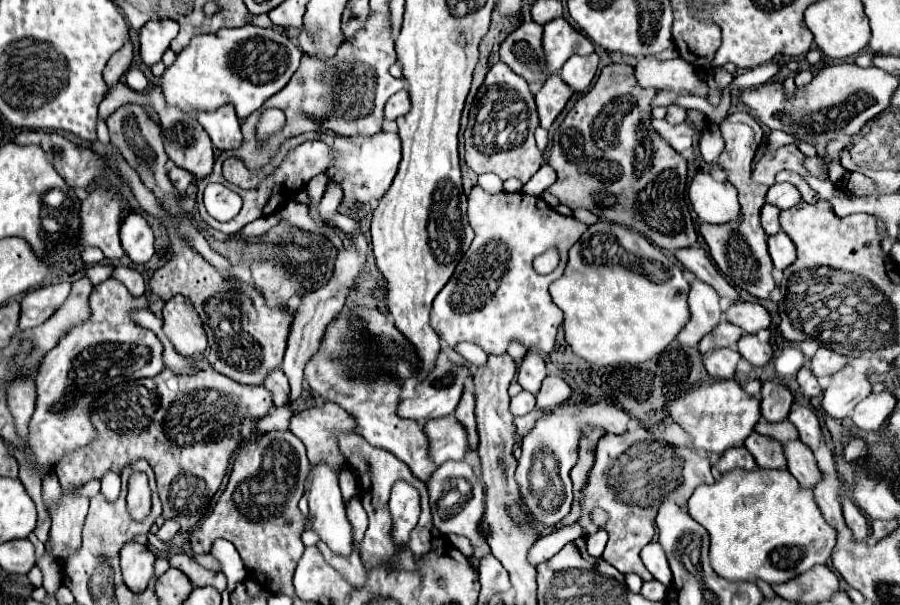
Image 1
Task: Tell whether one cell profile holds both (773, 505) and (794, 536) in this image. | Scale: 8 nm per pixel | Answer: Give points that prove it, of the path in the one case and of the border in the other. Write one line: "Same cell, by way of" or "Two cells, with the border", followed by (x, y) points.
Same cell, by way of (787, 519)

